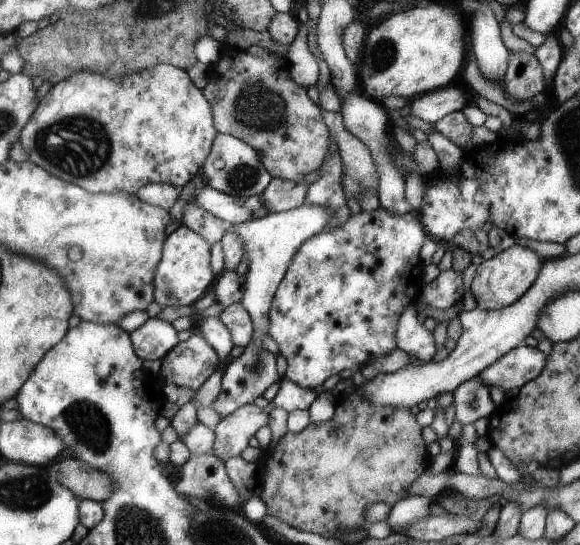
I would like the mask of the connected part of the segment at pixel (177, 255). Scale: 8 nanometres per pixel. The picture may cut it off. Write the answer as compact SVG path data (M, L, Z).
M184 224L174 230L165 242L165 253L157 264L157 303L160 307L193 305L204 296L206 288L214 282L214 272L210 268L210 246L197 231L191 231Z

